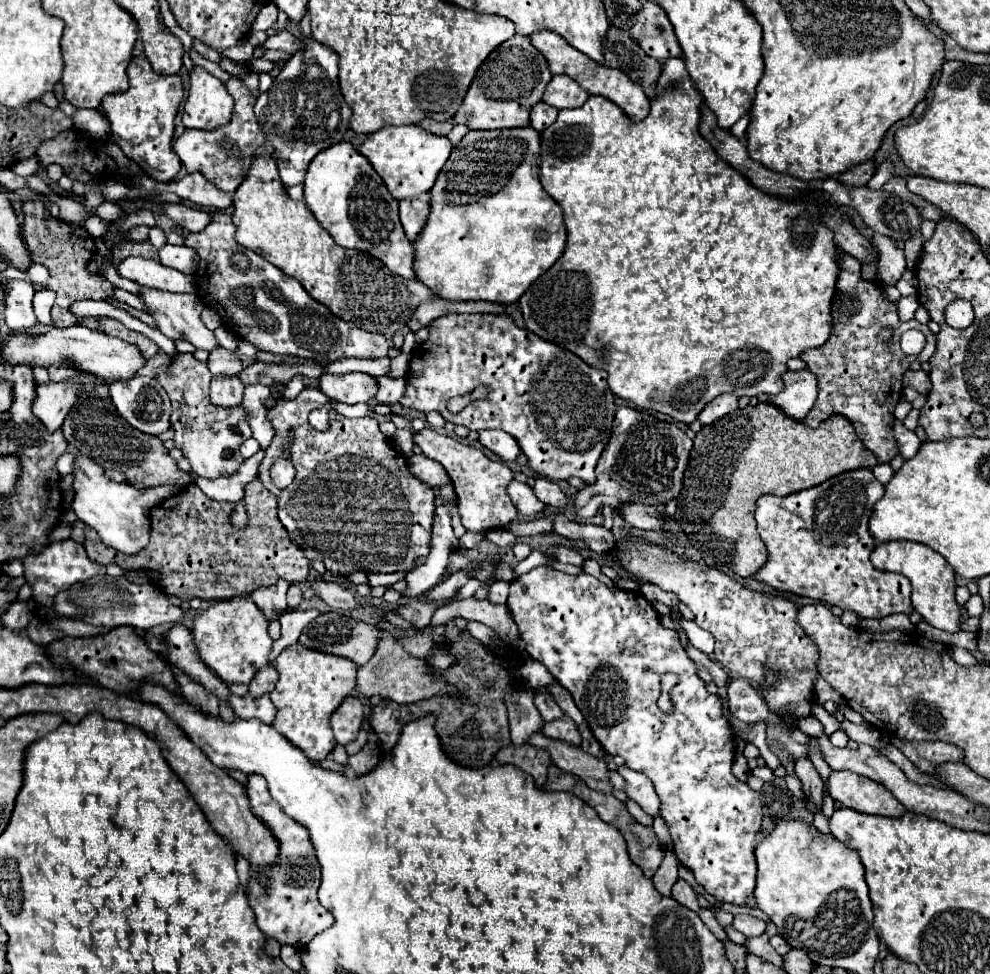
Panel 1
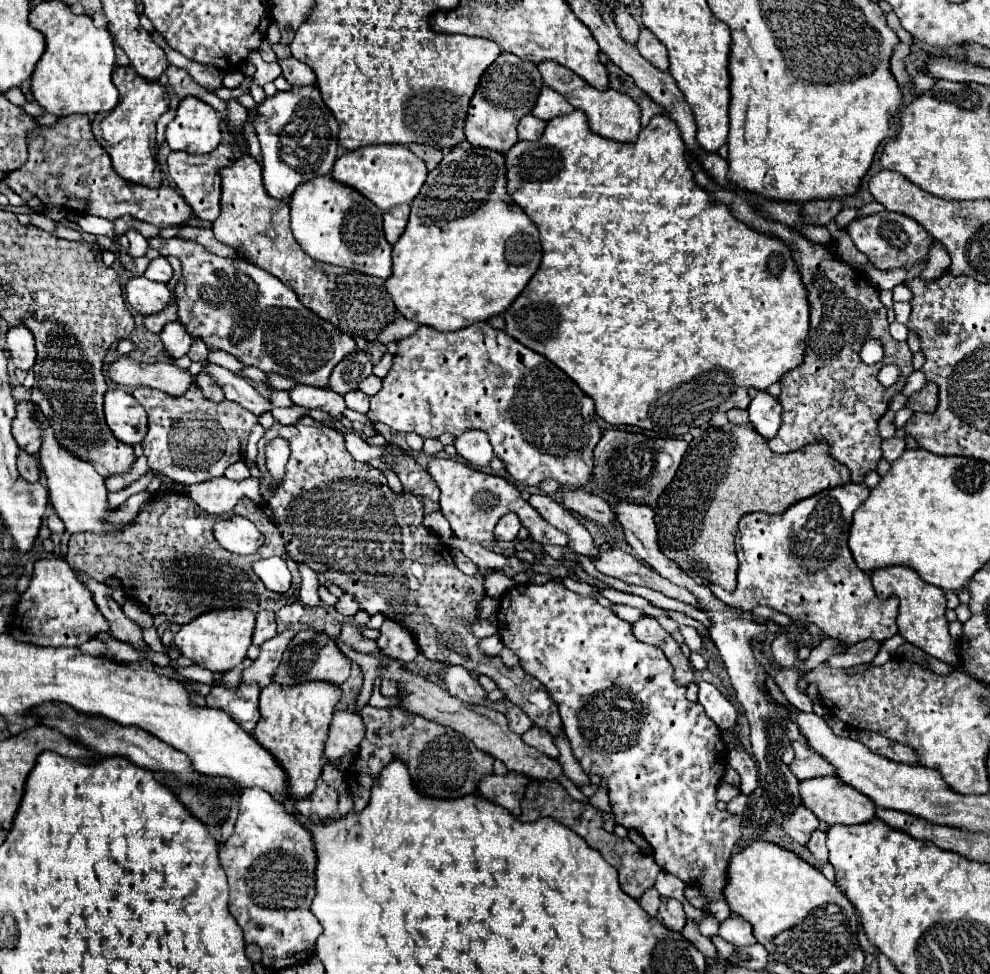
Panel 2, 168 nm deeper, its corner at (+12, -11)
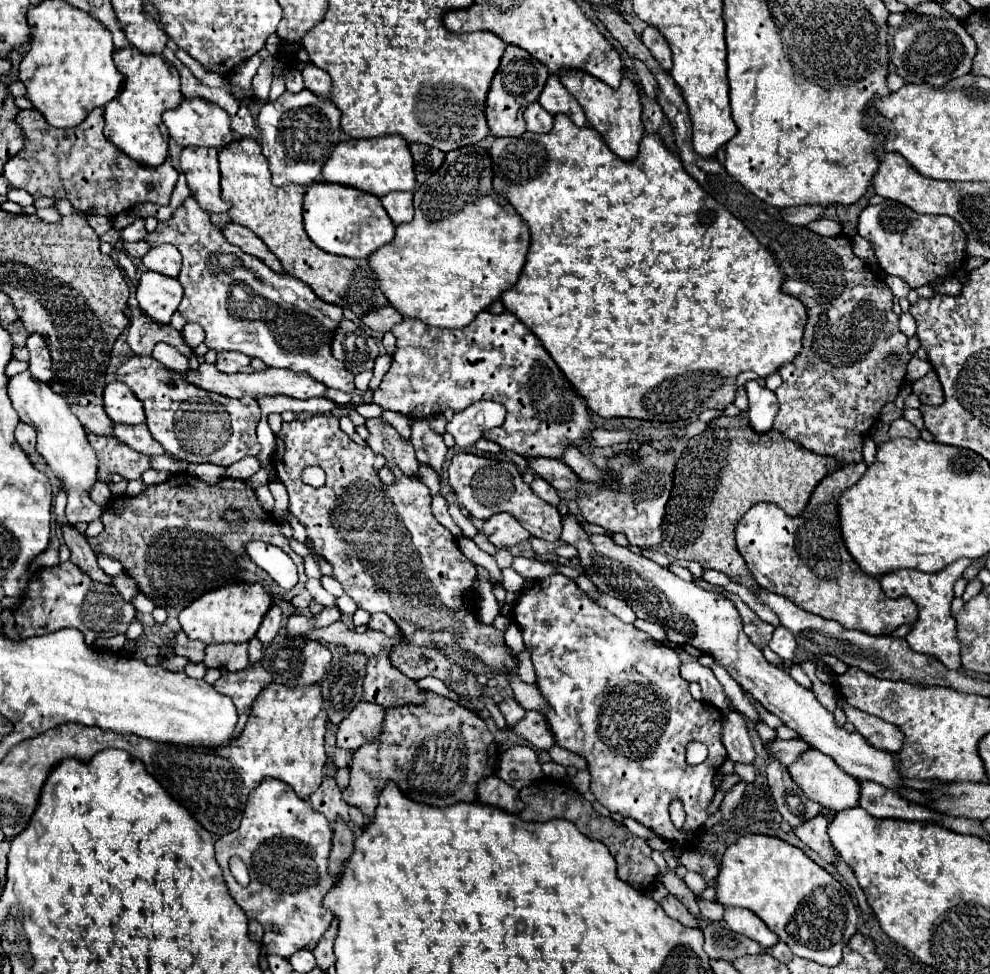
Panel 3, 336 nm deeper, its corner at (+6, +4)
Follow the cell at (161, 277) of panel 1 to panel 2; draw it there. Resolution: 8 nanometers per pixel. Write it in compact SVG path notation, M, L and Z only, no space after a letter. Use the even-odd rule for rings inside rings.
M134 277L126 285L126 301L140 315L156 315L166 309L172 301L172 295L164 283L150 281L146 277Z

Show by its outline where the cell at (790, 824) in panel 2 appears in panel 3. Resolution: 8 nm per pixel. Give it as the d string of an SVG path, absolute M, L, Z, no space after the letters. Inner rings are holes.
M816 814L814 818L802 822L794 832L796 836L806 844L810 846L814 852L818 852L826 862L832 862L832 844L828 840L828 820L824 814Z

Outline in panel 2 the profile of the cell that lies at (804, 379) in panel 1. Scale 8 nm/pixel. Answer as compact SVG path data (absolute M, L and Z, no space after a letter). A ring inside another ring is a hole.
M748 391L750 395L750 405L748 405L748 415L750 415L750 423L752 427L764 437L764 439L772 439L778 429L780 429L780 403L776 397L768 395L766 391Z

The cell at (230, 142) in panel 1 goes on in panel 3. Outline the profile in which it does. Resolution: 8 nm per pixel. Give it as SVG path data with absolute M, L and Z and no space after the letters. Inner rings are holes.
M184 148L180 170L186 174L192 196L206 212L226 212L230 204L220 198L218 148Z

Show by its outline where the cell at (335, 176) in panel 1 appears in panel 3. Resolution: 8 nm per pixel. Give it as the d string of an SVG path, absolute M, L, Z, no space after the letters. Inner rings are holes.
M312 182L304 194L304 226L310 240L336 256L368 258L378 248L394 240L394 222L382 208L378 196L358 192L358 188L330 182Z

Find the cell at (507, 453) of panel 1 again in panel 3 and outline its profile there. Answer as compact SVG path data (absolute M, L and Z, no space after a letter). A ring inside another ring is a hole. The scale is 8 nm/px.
M478 402L470 408L456 412L452 422L446 424L446 430L454 436L460 448L474 446L482 440L484 432L502 424L506 410L498 402Z

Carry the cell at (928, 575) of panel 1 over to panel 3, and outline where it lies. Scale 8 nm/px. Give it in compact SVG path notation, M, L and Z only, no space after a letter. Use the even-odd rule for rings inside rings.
M958 560L958 562L950 564L950 568L944 568L936 574L924 574L920 570L900 568L896 572L888 572L888 574L880 576L880 584L882 584L882 590L886 596L898 598L900 594L906 594L914 600L914 604L918 608L918 618L906 636L910 648L914 648L916 652L932 654L934 658L942 660L942 664L946 664L950 670L958 670L960 660L962 660L962 646L956 636L958 634L956 620L950 614L950 604L954 598L952 586L962 576L964 568L968 568L968 566L970 566L970 560Z

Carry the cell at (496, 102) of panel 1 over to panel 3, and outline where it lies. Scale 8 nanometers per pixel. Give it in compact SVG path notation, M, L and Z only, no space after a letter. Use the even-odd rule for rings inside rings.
M508 44L506 52L500 60L500 66L492 78L492 86L488 90L488 98L486 98L486 122L490 128L492 136L520 136L522 132L526 132L526 124L524 124L524 110L528 104L536 102L536 98L540 96L544 84L548 78L548 68L532 58L526 50Z

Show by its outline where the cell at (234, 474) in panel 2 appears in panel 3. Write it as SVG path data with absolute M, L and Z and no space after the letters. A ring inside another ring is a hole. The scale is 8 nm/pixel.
M244 456L242 460L238 460L238 464L232 464L232 466L226 468L226 476L248 480L258 470L260 470L260 462L256 460L256 456Z

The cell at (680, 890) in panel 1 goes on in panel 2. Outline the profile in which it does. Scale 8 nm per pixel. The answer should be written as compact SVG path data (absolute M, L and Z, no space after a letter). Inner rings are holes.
M660 897L660 909L656 919L672 931L682 931L682 927L686 925L686 913L682 909L682 903L670 897Z

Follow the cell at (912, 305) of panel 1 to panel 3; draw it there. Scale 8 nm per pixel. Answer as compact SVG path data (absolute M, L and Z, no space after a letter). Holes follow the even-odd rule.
M902 312L902 314L900 314L900 330L902 330L908 338L912 338L912 336L916 334L916 322L914 322L914 318L912 318L908 312Z

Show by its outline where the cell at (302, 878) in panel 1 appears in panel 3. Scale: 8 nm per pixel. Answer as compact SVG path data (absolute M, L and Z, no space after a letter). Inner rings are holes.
M264 778L250 796L238 830L222 834L216 840L216 860L222 866L228 890L236 904L264 928L262 948L266 954L290 958L296 950L320 940L332 922L330 912L322 908L322 898L334 880L328 874L328 856L332 850L332 830L324 814L316 812L306 800L274 778ZM238 856L248 866L250 884L242 888L232 872L230 858Z

